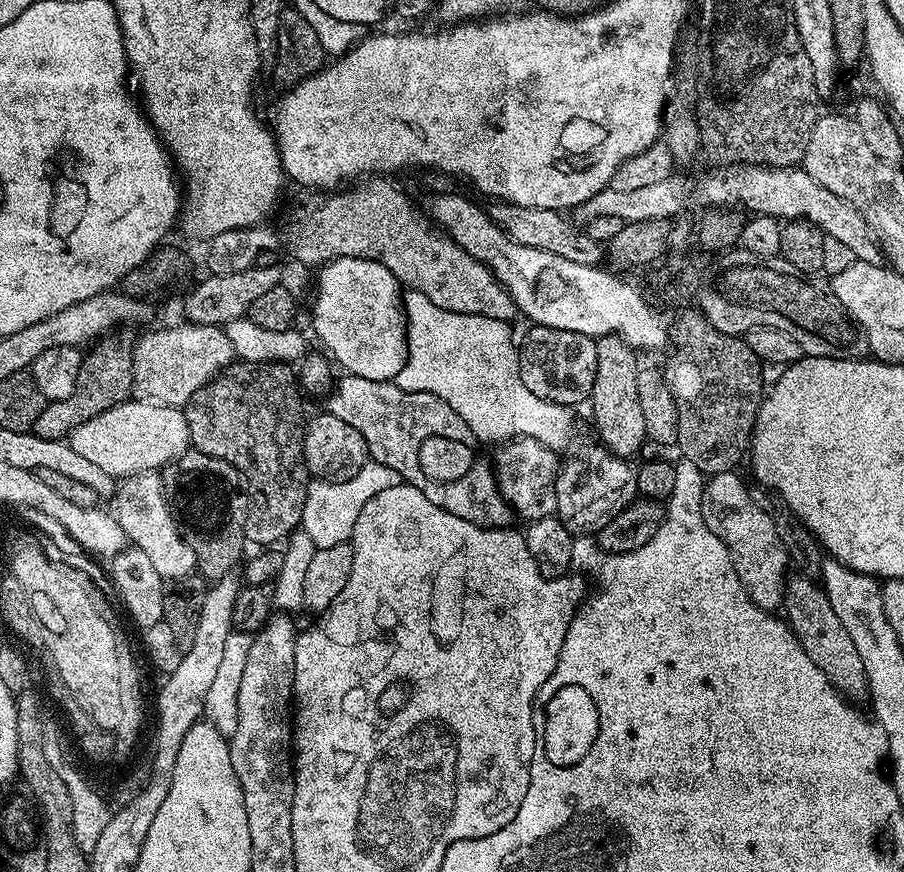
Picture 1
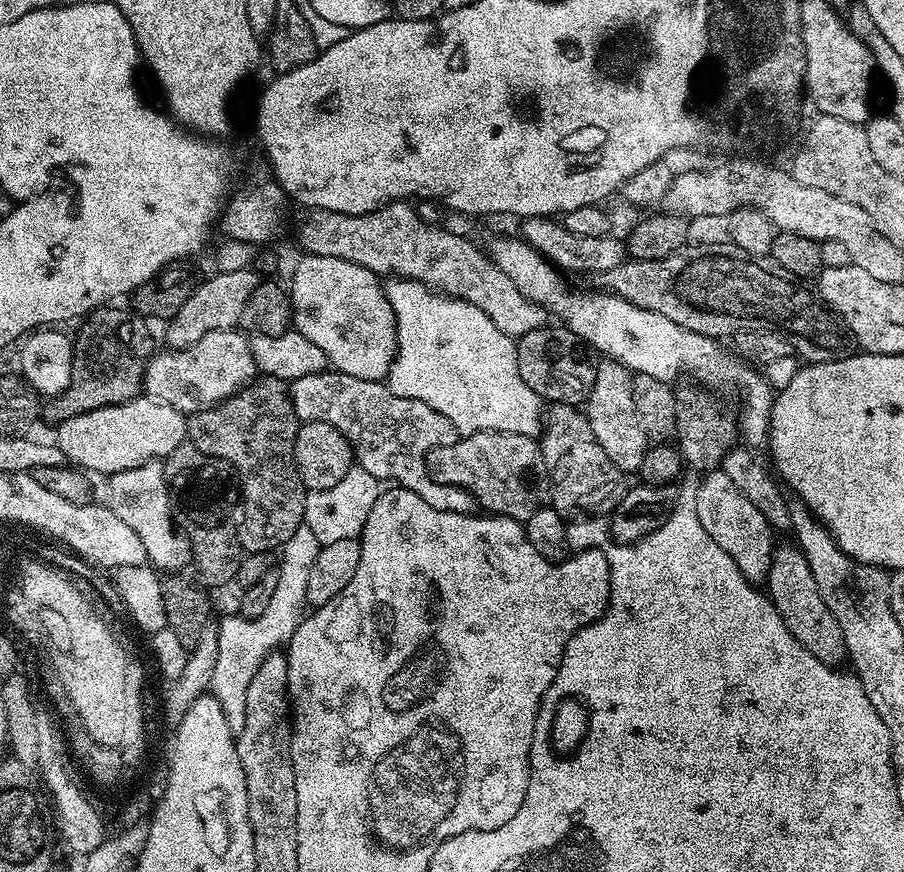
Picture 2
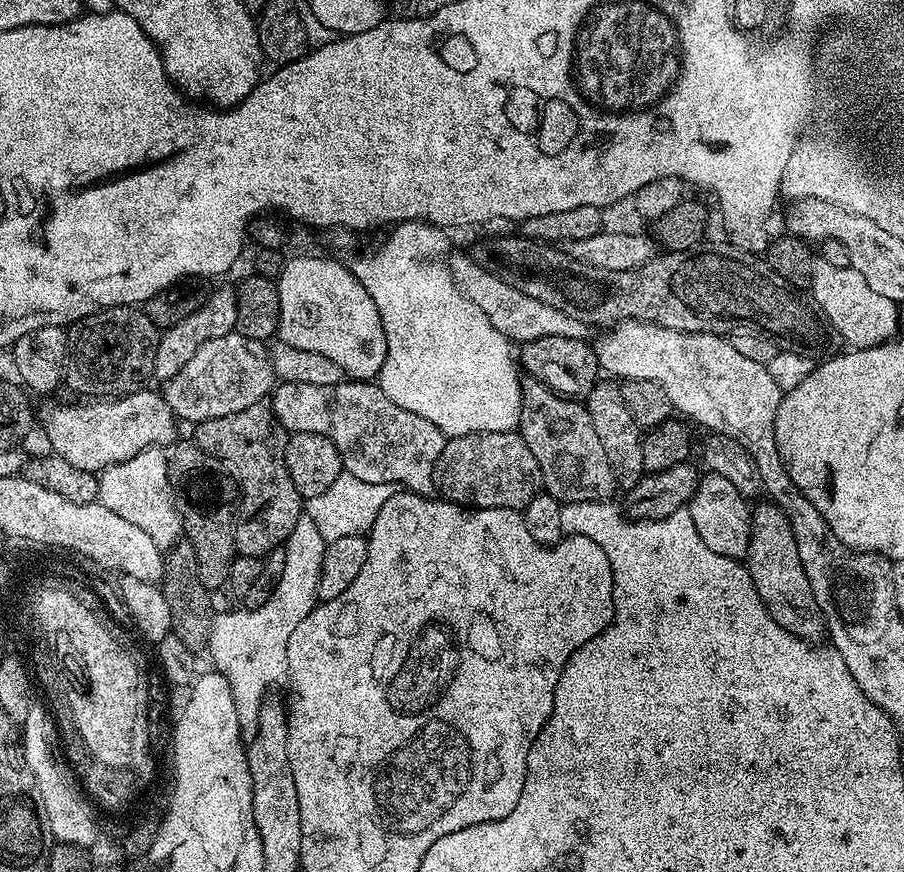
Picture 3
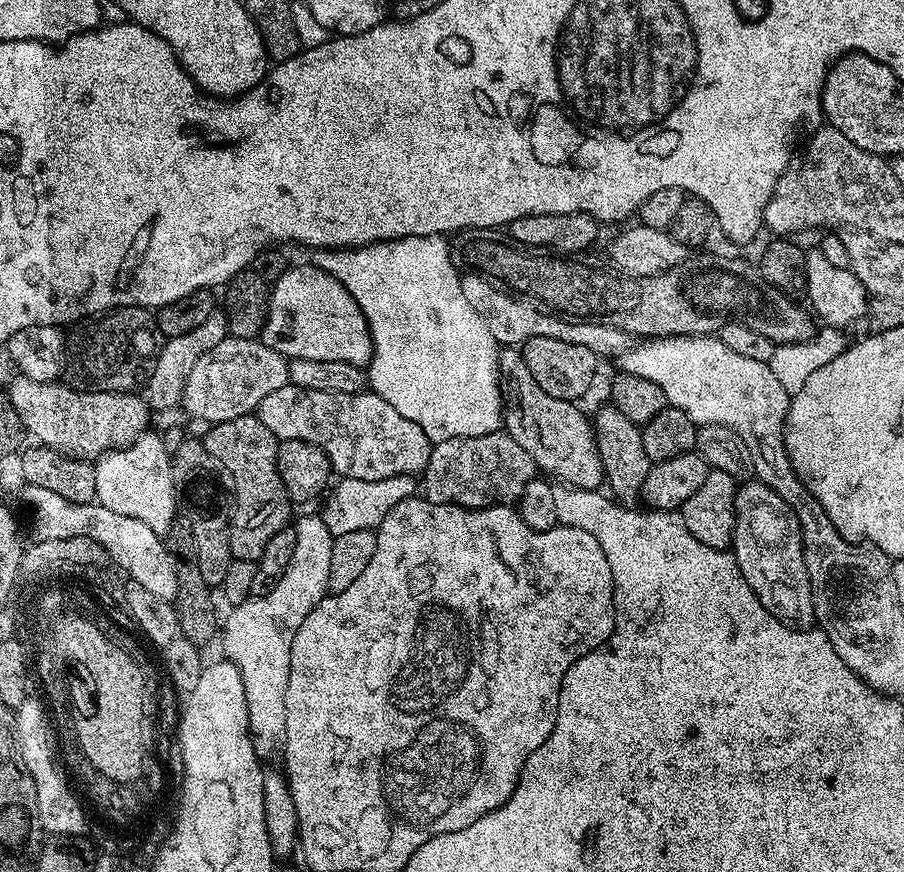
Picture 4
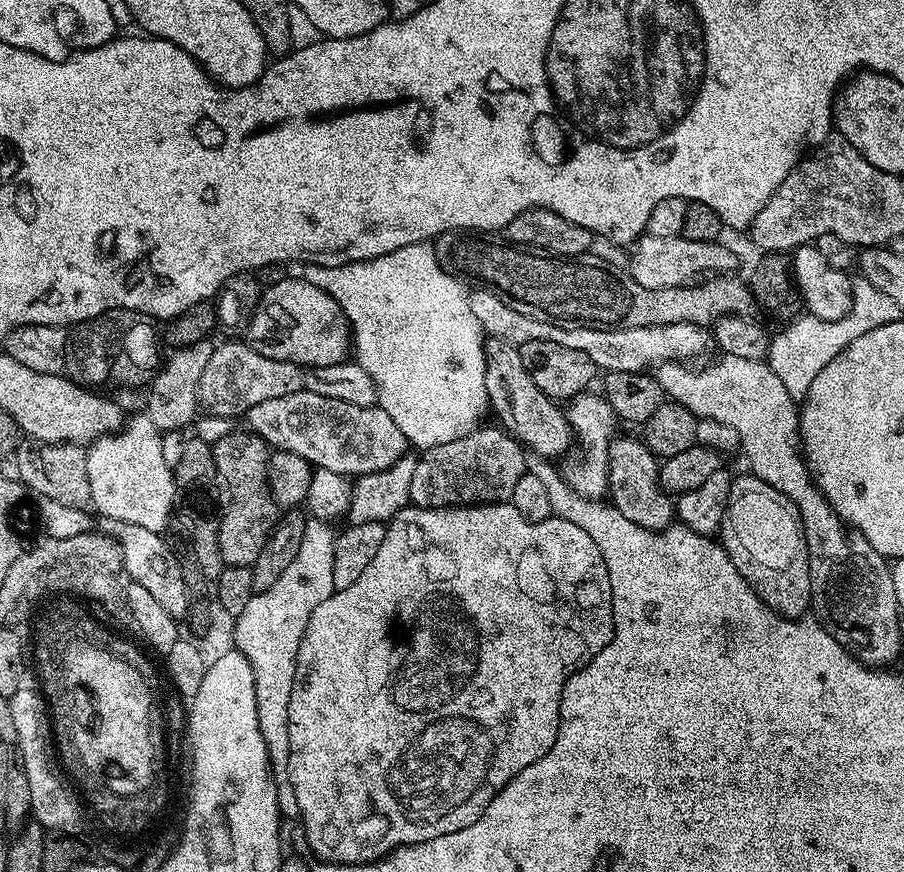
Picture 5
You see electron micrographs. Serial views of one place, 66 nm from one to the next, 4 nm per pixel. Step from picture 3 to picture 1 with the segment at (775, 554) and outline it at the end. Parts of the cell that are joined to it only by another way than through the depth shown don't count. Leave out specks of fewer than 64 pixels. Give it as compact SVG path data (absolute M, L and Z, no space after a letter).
M803 574L789 575L784 586L782 612L788 627L800 639L806 654L810 654L810 662L814 662L814 666L822 670L825 681L833 684L841 696L849 701L863 701L868 694L868 683L862 658L854 647L850 634L846 634L842 618L834 614L834 606L830 606L830 598L826 598L823 587Z

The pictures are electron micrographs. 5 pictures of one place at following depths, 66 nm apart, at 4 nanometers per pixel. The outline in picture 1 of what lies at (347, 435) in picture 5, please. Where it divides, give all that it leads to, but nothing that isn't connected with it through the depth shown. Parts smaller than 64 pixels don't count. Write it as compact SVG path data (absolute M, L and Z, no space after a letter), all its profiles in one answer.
M341 375L335 381L334 387L327 393L326 411L334 414L334 418L342 418L349 426L354 426L358 434L368 447L369 457L373 461L385 464L397 472L401 481L412 484L434 506L454 514L471 524L483 528L507 528L513 523L512 507L500 495L500 488L496 484L496 474L491 467L476 464L467 469L459 480L438 482L426 478L422 474L422 466L418 466L418 450L422 442L431 436L451 436L464 438L469 435L466 422L454 414L454 410L441 396L426 394L425 392L407 392L390 380L371 380L357 376Z

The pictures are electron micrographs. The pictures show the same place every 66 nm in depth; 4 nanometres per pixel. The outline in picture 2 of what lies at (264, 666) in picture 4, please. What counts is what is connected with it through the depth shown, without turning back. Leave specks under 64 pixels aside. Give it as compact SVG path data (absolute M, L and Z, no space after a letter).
M300 524L298 530L294 530L294 534L290 534L284 547L279 549L278 586L274 589L274 595L270 598L266 610L262 610L262 614L258 614L258 618L249 620L245 616L233 614L233 616L226 617L220 625L215 625L214 631L218 638L218 662L214 662L214 678L210 692L222 706L222 714L226 714L226 722L235 737L240 736L242 726L246 726L246 690L250 690L250 682L254 678L254 674L258 674L258 666L262 666L262 662L272 651L287 645L288 639L292 637L294 630L306 615L306 609L309 607L306 598L306 582L310 578L310 569L314 567L321 547L318 538L314 538L310 526Z

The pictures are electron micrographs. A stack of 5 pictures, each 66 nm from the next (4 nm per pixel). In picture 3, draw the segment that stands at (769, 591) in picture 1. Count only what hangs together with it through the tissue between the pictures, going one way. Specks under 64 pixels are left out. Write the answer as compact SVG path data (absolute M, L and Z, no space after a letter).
M714 472L701 475L698 490L694 490L686 505L686 515L694 526L697 537L714 550L714 554L731 560L743 561L748 555L748 543L752 540L752 514L750 504L734 488L729 479L719 477Z

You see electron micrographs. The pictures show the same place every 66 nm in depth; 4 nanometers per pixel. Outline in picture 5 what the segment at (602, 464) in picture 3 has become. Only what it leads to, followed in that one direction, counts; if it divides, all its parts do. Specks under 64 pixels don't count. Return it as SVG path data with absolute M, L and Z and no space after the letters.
M495 338L485 339L484 357L486 358L488 403L491 411L493 413L496 411L497 418L501 420L497 421L529 453L536 452L547 458L554 458L556 455L559 457L573 439L567 411L542 390L538 390L534 378L526 374L526 366L522 366L522 354L517 345Z

